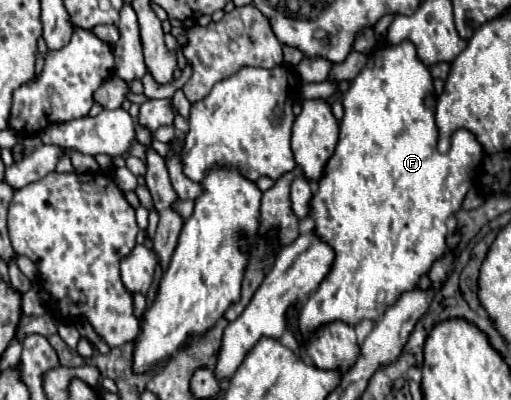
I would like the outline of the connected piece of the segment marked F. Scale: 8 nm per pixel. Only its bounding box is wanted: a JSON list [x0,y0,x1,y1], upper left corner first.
[298,42,482,338]

